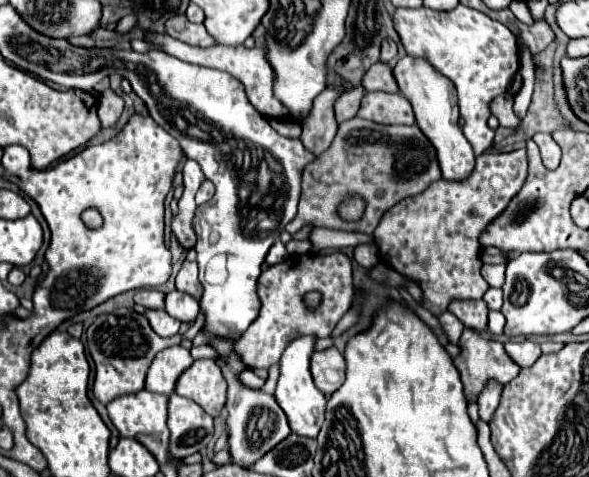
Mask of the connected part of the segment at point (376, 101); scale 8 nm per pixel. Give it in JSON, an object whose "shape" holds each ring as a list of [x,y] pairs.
{"shape":[[[370,92],[364,96],[358,116],[366,120],[382,120],[384,124],[414,124],[414,112],[410,102],[402,94]]]}

